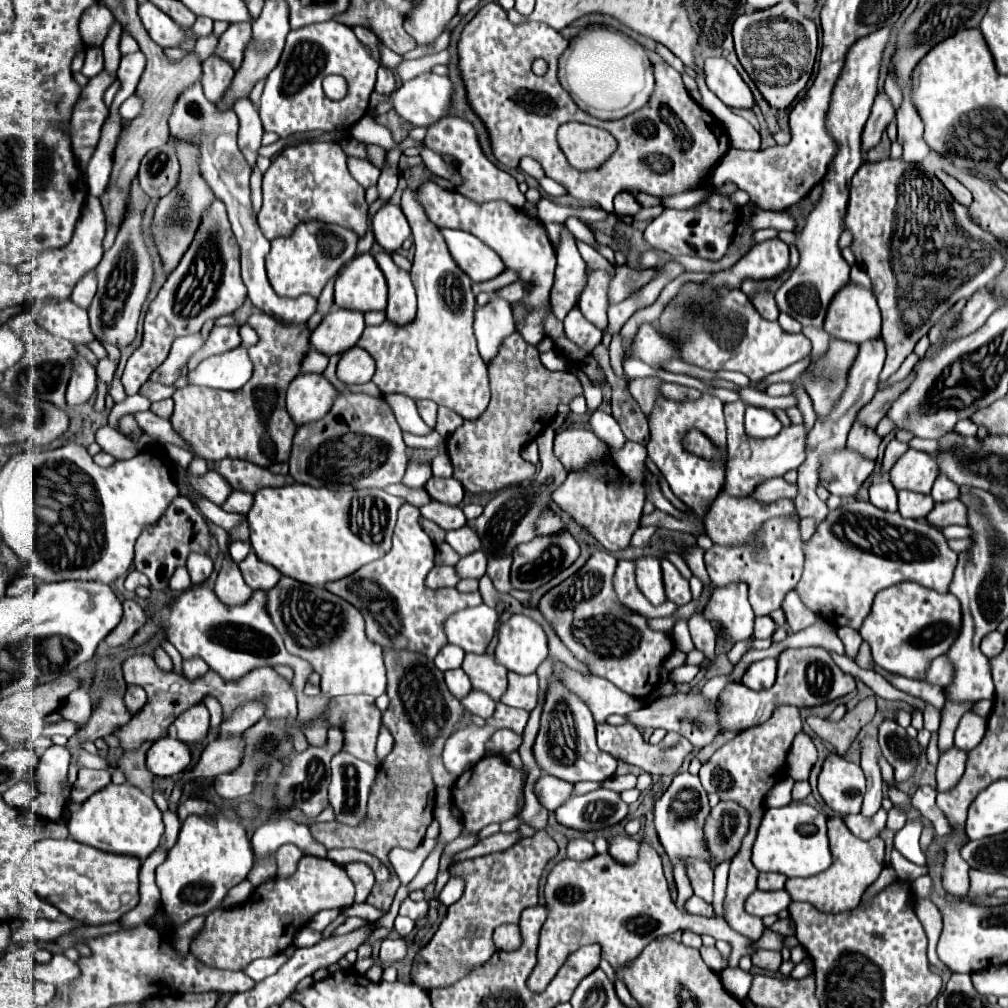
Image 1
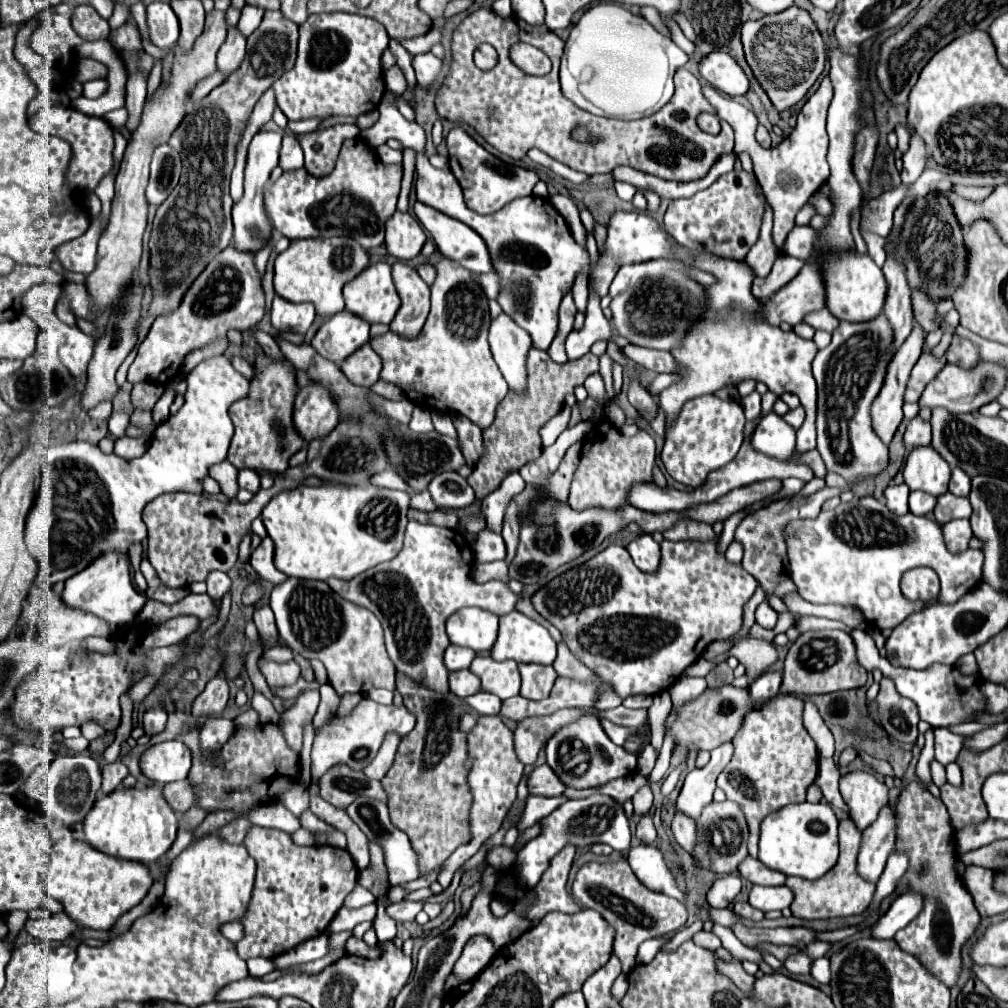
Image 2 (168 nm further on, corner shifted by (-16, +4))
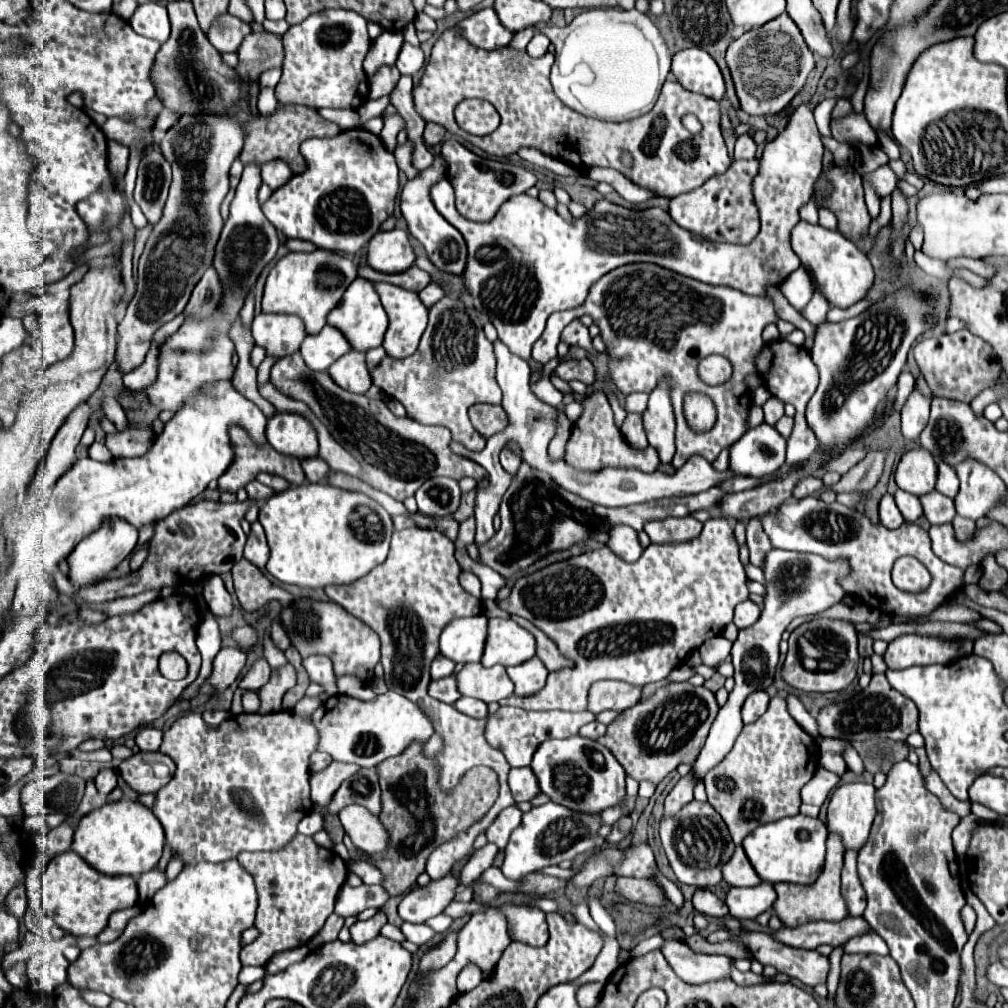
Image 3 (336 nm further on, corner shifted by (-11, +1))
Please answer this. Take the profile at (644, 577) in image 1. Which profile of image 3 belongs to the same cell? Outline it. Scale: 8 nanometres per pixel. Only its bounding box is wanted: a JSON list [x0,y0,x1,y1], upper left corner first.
[607,524,643,562]

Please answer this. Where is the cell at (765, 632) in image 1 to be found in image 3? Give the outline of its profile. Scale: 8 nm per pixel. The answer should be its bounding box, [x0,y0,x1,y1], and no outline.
[733,600,761,628]

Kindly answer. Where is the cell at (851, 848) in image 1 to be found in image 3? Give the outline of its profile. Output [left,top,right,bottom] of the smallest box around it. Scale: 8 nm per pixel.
[773,834,847,928]

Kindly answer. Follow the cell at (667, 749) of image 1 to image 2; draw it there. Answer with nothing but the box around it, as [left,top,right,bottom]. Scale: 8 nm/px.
[602,719,632,745]

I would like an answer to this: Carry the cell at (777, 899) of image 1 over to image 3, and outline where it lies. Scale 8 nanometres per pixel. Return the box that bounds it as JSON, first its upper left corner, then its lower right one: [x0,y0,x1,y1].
[725,882,775,918]

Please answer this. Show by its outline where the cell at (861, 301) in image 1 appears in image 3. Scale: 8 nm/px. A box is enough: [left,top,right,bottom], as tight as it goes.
[791,220,873,308]

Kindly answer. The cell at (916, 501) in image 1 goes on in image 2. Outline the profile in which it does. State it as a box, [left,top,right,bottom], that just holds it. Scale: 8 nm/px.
[910,491,936,515]

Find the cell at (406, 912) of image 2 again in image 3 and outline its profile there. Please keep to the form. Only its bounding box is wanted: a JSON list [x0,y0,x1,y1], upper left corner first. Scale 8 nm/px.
[401,870,459,924]

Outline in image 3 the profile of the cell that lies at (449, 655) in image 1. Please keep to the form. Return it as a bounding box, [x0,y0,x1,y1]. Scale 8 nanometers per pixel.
[429,654,455,680]

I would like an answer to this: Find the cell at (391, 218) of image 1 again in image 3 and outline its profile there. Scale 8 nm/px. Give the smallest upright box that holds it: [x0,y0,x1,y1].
[367,230,415,274]

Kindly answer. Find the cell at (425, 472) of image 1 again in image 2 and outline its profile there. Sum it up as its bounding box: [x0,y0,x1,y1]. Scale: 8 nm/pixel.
[262,483,410,581]

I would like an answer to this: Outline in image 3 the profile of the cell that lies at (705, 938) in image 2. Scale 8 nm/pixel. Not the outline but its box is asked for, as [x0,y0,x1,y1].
[707,928,829,988]

